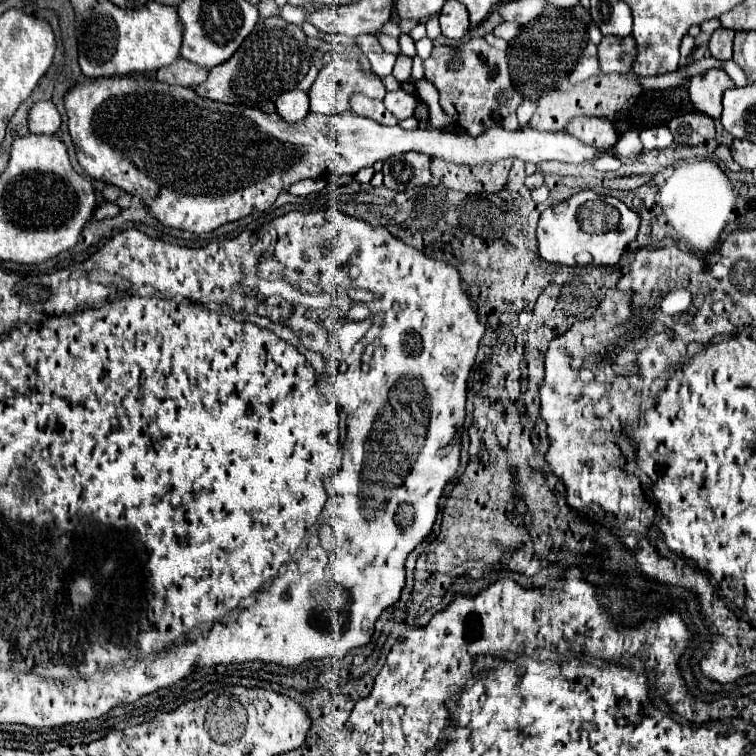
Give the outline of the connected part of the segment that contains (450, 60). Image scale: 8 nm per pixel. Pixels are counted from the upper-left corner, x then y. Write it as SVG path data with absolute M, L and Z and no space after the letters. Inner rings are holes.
M472 37L462 49L450 45L434 47L432 55L424 61L424 79L438 89L442 109L472 137L492 127L502 127L506 131L518 129L516 109L522 103L522 95L512 85L508 57L504 51L490 47L484 37Z

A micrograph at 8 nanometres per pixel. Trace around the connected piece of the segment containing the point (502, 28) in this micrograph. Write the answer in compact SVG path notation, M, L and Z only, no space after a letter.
M504 21L504 23L500 23L496 29L494 29L494 33L496 35L500 35L502 39L506 39L506 41L510 41L516 33L518 33L518 23L516 21Z

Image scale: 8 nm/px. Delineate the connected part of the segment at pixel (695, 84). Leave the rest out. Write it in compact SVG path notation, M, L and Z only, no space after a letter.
M708 69L694 75L688 83L690 99L694 107L712 119L718 119L722 113L722 93L734 87L734 81L720 69Z

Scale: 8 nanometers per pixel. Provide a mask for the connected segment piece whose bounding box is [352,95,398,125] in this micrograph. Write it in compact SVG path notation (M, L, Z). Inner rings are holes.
M354 95L352 97L352 109L360 115L366 115L382 125L396 125L396 117L392 117L392 113L384 107L382 101L376 101L376 99L370 99L366 95Z

